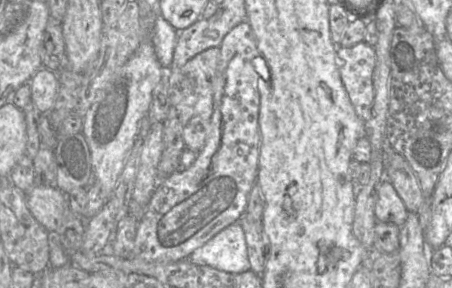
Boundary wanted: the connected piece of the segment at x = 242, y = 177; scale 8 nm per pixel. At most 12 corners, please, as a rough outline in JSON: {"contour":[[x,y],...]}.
{"contour":[[247,21],[227,33],[210,133],[156,188],[132,250],[188,259],[239,221],[257,181],[260,77]]}

